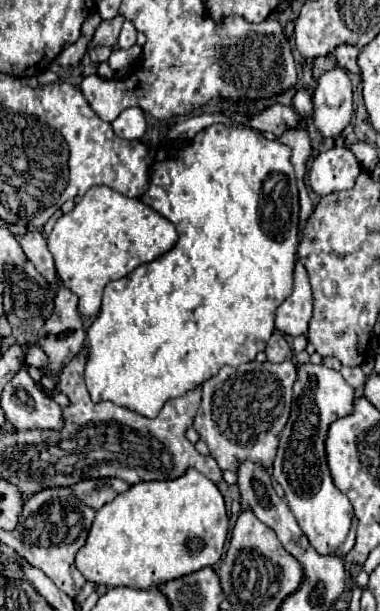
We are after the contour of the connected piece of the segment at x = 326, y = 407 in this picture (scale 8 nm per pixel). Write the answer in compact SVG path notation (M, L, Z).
M304 363L298 367L298 379L294 383L294 401L292 401L292 413L290 419L284 427L284 431L280 433L280 445L278 445L278 455L274 459L274 471L272 477L282 485L284 493L286 493L286 501L288 507L292 509L294 517L298 519L298 525L302 527L302 531L306 533L306 537L310 539L312 547L322 553L322 555L348 555L348 551L354 547L354 539L356 539L356 531L354 529L354 515L352 515L352 503L348 501L348 497L334 485L328 463L326 463L326 437L328 437L328 429L334 421L354 413L354 387L350 387L344 377L338 371L332 371L324 365L312 365L312 363Z

